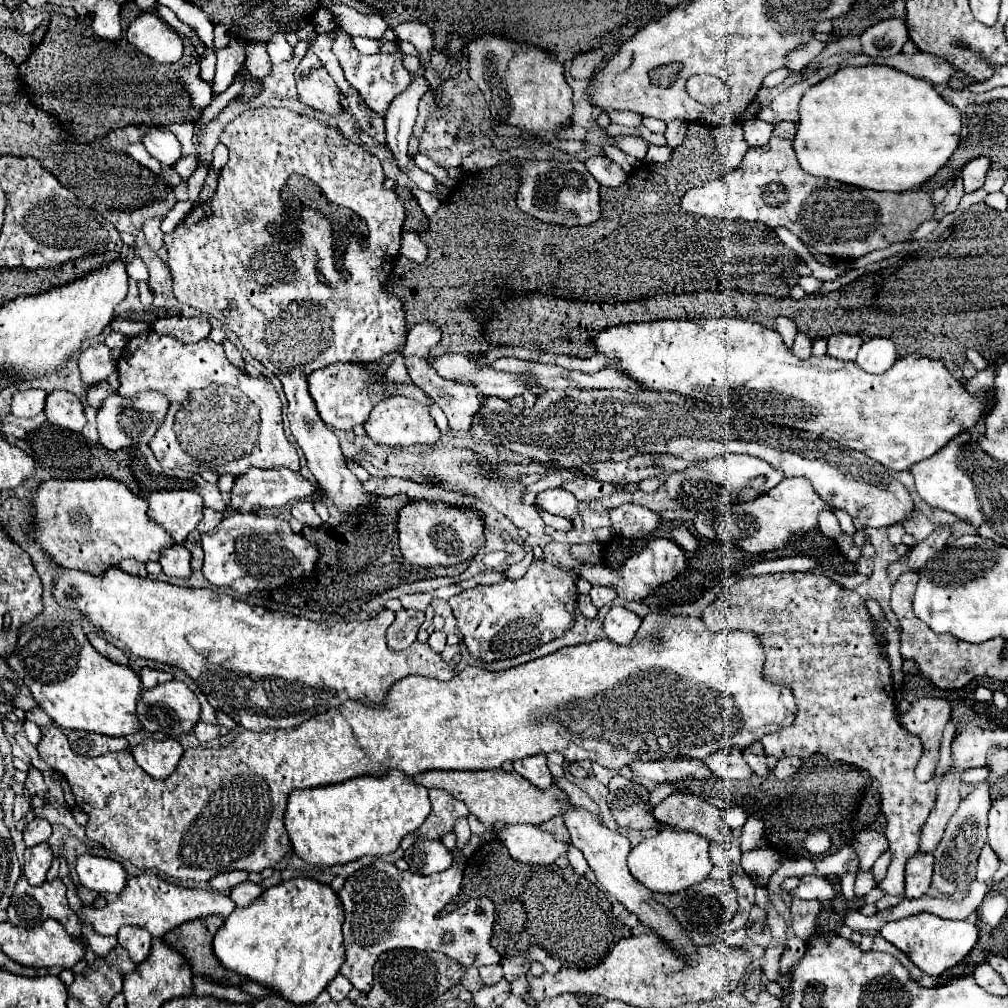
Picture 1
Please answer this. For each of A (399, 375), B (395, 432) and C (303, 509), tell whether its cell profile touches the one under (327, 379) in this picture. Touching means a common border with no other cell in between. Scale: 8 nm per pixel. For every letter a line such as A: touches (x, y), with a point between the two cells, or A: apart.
A: touches (387, 378)
B: touches (374, 406)
C: apart

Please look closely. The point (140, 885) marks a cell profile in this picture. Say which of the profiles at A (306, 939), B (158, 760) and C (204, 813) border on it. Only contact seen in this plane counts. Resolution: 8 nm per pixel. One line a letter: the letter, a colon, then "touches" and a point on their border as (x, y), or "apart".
A: touches (230, 912)
B: apart
C: touches (154, 870)

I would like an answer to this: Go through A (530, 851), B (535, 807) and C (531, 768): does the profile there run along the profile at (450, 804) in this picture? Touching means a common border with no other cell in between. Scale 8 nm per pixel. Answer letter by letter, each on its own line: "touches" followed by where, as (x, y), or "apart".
A: apart
B: touches (444, 790)
C: apart

